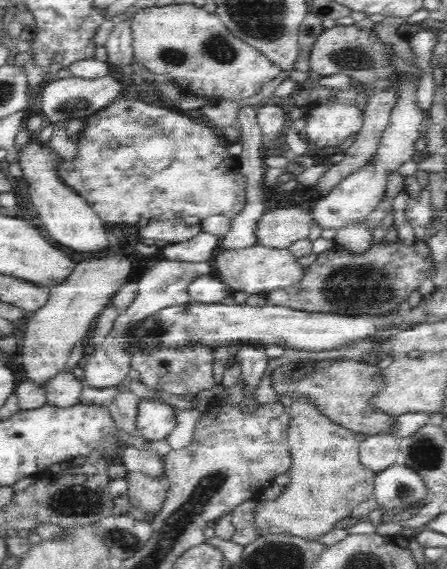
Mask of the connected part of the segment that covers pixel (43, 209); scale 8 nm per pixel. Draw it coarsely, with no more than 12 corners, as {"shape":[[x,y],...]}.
{"shape":[[47,145],[20,150],[45,239],[103,254],[108,226],[55,178]]}

